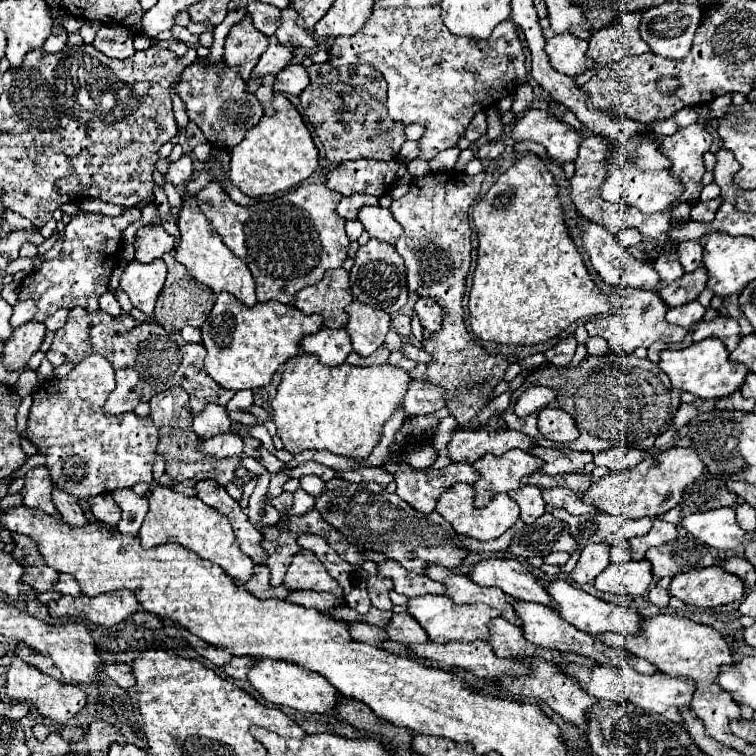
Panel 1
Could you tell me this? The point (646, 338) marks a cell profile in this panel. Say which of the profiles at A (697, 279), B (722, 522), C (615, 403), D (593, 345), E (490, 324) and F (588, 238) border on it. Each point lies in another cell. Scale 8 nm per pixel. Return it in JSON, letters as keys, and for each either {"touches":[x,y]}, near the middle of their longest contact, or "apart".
{"A":{"touches":[661,299]},"B":"apart","C":{"touches":[620,355]},"D":{"touches":[602,338]},"E":{"touches":[605,313]},"F":{"touches":[647,289]}}

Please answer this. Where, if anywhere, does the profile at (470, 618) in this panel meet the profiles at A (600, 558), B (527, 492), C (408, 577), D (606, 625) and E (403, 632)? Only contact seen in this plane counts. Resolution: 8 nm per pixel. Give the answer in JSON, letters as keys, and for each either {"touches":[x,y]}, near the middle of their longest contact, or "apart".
{"A":"apart","B":"apart","C":{"touches":[429,593]},"D":"apart","E":{"touches":[419,624]}}

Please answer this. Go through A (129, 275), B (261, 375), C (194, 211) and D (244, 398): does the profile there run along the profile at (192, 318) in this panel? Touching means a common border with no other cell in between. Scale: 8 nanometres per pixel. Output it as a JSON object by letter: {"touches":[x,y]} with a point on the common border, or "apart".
{"A":{"touches":[163,284]},"B":{"touches":[209,311]},"C":{"touches":[192,276]},"D":"apart"}

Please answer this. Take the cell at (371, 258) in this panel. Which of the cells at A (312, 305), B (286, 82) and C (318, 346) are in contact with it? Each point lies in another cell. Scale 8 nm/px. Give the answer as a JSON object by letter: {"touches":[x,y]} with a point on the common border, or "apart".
{"A":{"touches":[349,286]},"B":"apart","C":"apart"}

